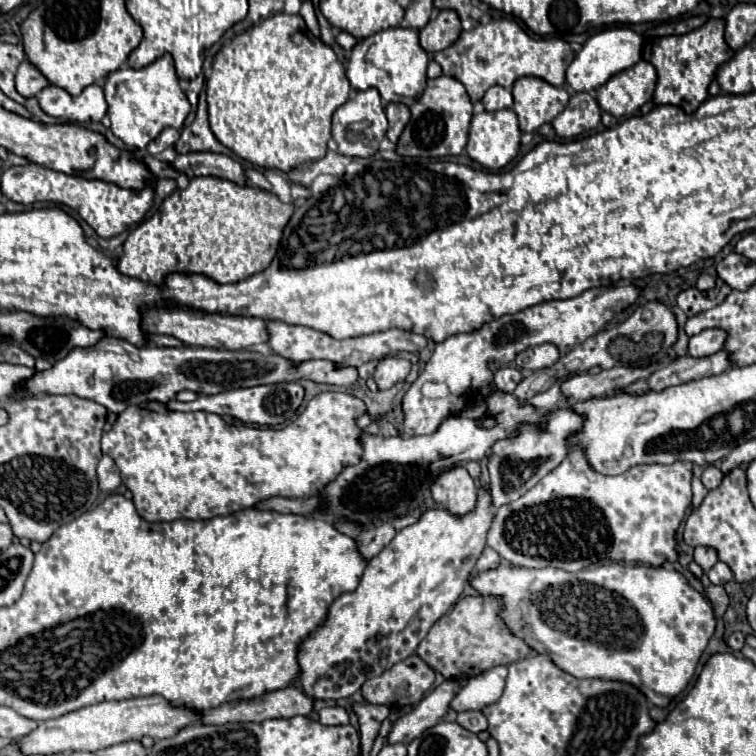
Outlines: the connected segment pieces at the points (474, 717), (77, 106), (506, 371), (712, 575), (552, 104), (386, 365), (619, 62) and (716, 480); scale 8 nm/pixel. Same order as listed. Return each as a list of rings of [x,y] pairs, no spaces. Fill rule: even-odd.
[[[473,710],[459,712],[457,714],[457,724],[461,724],[469,732],[481,732],[481,730],[488,728],[488,722],[485,720],[485,716],[481,712],[473,712]]]
[[[97,84],[87,86],[79,96],[71,96],[59,86],[47,86],[39,94],[39,106],[45,114],[69,122],[99,122],[107,112],[103,88]]]
[[[499,368],[495,372],[495,388],[503,392],[513,392],[521,380],[523,380],[523,374],[517,368]]]
[[[717,562],[717,564],[707,572],[707,576],[709,576],[709,580],[711,580],[713,584],[723,586],[725,582],[729,582],[729,580],[733,578],[733,572],[731,572],[731,568],[729,568],[725,562]]]
[[[525,76],[513,84],[513,100],[521,132],[535,132],[565,110],[569,94],[541,78]]]
[[[385,356],[379,360],[373,380],[377,382],[379,390],[387,390],[393,384],[397,384],[399,380],[405,380],[407,374],[411,370],[411,362],[403,360],[403,358],[393,358],[393,356]]]
[[[629,28],[601,30],[583,44],[581,52],[575,56],[575,60],[567,68],[567,84],[575,92],[593,92],[617,72],[623,72],[625,68],[631,68],[633,64],[637,64],[641,60],[641,50],[643,50],[643,38],[637,32]]]
[[[707,466],[705,472],[703,472],[703,476],[701,476],[701,482],[703,482],[703,486],[707,490],[717,488],[721,484],[721,480],[723,480],[723,472],[719,468],[715,468],[715,466]]]

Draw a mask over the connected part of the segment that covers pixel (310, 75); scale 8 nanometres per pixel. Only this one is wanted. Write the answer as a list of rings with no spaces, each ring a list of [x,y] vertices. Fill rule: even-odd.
[[[273,14],[249,32],[235,36],[229,46],[219,50],[213,60],[213,72],[207,78],[207,110],[215,138],[239,158],[259,168],[275,168],[281,172],[323,158],[327,142],[331,140],[331,116],[347,98],[349,82],[343,64],[329,44],[307,30],[299,14]]]

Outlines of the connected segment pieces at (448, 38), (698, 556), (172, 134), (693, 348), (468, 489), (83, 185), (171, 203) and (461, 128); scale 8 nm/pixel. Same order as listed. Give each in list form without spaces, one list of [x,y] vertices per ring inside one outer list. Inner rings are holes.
[[[441,10],[435,20],[419,30],[419,42],[425,52],[439,52],[451,46],[461,34],[461,22],[457,12]]]
[[[699,546],[699,548],[695,548],[695,562],[707,572],[717,562],[717,552],[713,548]]]
[[[167,128],[167,130],[163,130],[155,140],[149,142],[147,152],[149,152],[151,156],[155,156],[155,154],[167,150],[167,148],[173,148],[177,140],[179,140],[179,130],[175,130],[175,128]]]
[[[707,328],[689,340],[689,354],[693,358],[701,358],[707,354],[715,354],[715,350],[723,350],[727,340],[727,332],[723,328]]]
[[[455,468],[447,474],[441,474],[435,480],[435,486],[431,486],[437,506],[451,512],[453,516],[465,516],[473,512],[477,504],[477,492],[479,488],[465,468]]]
[[[39,164],[11,166],[1,176],[1,192],[17,202],[17,204],[33,204],[33,202],[59,202],[73,208],[101,238],[113,238],[127,228],[139,224],[145,212],[153,204],[153,186],[151,190],[123,190],[115,184],[107,184],[101,180],[85,180],[81,176],[67,176],[63,172],[55,172],[43,168]]]
[[[211,176],[193,178],[185,190],[175,190],[151,218],[143,220],[135,230],[129,232],[123,244],[123,254],[117,260],[117,270],[125,276],[139,278],[155,286],[161,286],[173,272],[203,274],[217,284],[241,282],[271,264],[277,254],[283,228],[293,210],[293,204],[283,204],[275,194],[255,190],[251,186],[237,186],[231,180]]]
[[[439,76],[435,80],[427,80],[427,88],[423,98],[411,106],[411,120],[405,126],[403,134],[397,142],[399,156],[411,158],[445,158],[457,156],[463,152],[467,144],[467,130],[473,114],[473,104],[467,98],[465,86],[449,76]]]

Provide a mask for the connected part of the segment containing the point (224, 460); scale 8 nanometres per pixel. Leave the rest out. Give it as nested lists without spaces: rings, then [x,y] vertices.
[[[321,392],[317,394],[307,408],[303,410],[303,414],[291,422],[285,428],[257,427],[253,425],[242,424],[240,426],[229,426],[221,416],[217,414],[209,414],[209,412],[173,412],[169,410],[165,404],[161,402],[145,402],[139,406],[129,406],[127,410],[123,410],[117,418],[117,422],[113,424],[113,428],[109,432],[103,434],[101,440],[101,448],[103,454],[111,456],[117,464],[117,468],[121,470],[121,480],[123,484],[133,492],[133,504],[139,512],[141,518],[145,518],[147,522],[171,522],[171,520],[179,520],[179,518],[189,518],[189,520],[207,520],[207,518],[215,518],[215,516],[223,516],[223,514],[233,514],[245,508],[255,506],[255,502],[269,498],[269,496],[285,496],[285,498],[303,498],[303,496],[311,496],[315,494],[315,490],[321,490],[327,482],[331,482],[335,478],[335,474],[339,474],[339,470],[343,470],[343,466],[355,464],[359,462],[359,454],[361,454],[361,446],[357,442],[361,430],[355,426],[355,418],[365,414],[365,404],[351,396],[351,394],[343,394],[343,392]]]

